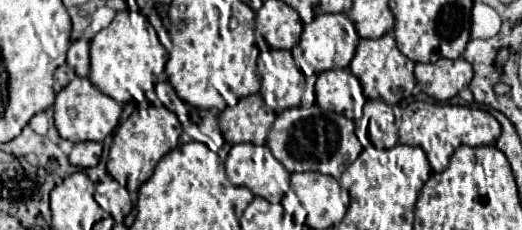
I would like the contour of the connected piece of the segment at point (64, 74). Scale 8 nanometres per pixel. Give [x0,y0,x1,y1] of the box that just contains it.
[54,64,75,93]

